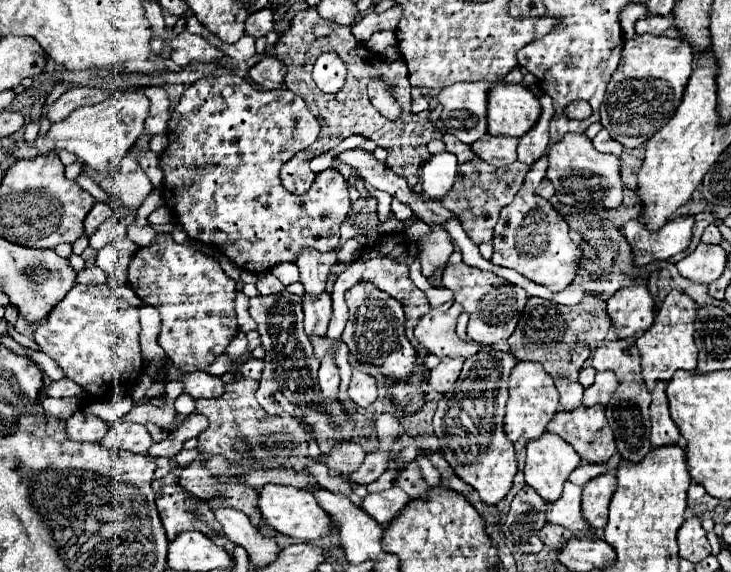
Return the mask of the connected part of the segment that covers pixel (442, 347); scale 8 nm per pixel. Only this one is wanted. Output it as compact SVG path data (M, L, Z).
M454 300L438 306L438 308L430 308L428 314L424 314L424 318L420 318L420 322L416 324L414 336L420 344L424 344L424 348L430 354L436 354L438 358L468 358L472 354L476 354L480 350L480 344L476 342L462 342L456 336L456 318L460 316L462 306Z

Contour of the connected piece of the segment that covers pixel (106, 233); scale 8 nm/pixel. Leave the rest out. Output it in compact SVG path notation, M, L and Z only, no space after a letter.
M114 214L106 222L102 222L102 226L98 226L96 232L90 236L90 248L100 250L104 244L112 240L124 240L124 238L126 238L126 228L120 222L120 216Z

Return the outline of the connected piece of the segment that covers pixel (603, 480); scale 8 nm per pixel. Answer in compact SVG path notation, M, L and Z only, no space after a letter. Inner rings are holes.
M600 474L582 488L582 516L592 528L604 528L608 520L608 502L614 494L614 474Z

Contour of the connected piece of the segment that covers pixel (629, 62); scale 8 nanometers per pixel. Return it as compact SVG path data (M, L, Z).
M642 34L626 40L622 60L608 82L606 96L600 106L600 122L610 136L624 148L638 148L656 130L668 124L682 100L682 92L692 72L692 62L692 46L682 38Z

